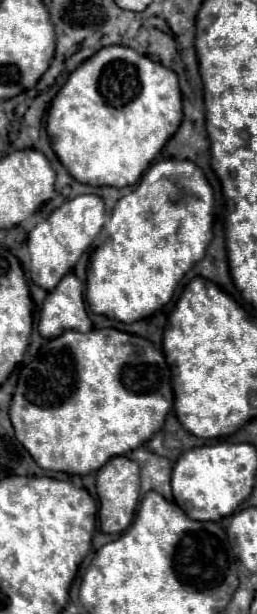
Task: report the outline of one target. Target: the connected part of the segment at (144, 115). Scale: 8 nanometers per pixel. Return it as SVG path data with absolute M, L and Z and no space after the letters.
M104 47L94 57L86 59L74 73L70 73L64 87L52 99L46 131L54 153L66 171L80 183L102 187L136 185L152 159L162 151L166 141L176 133L182 121L182 95L178 77L162 63L136 53L130 47Z

